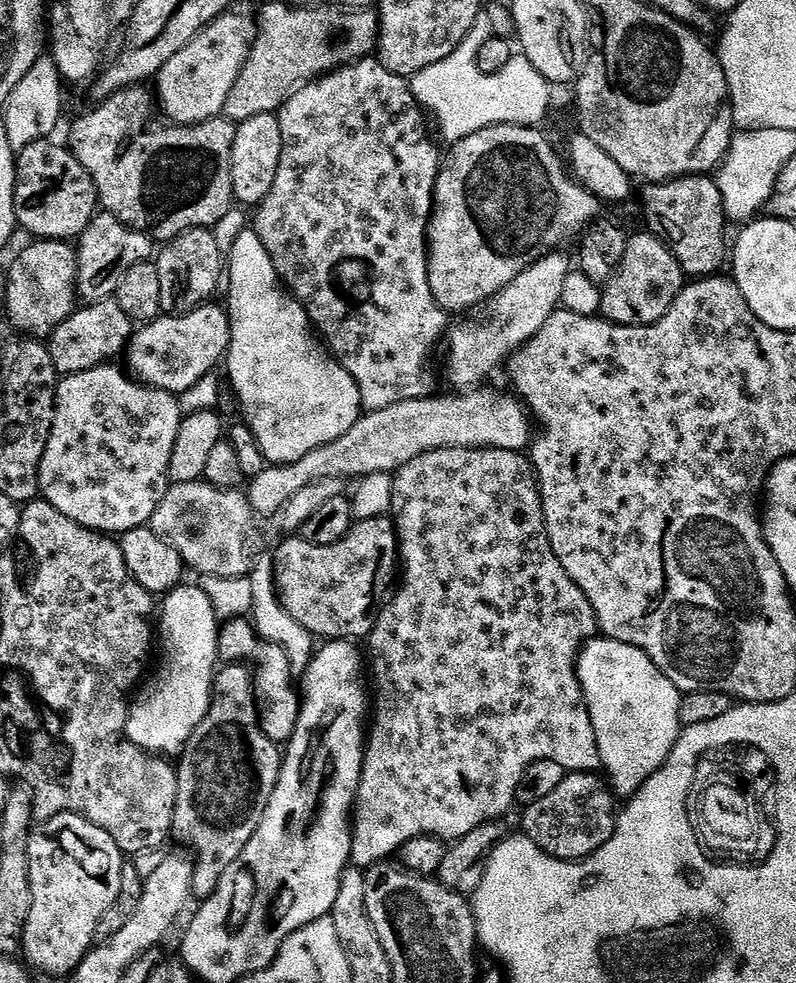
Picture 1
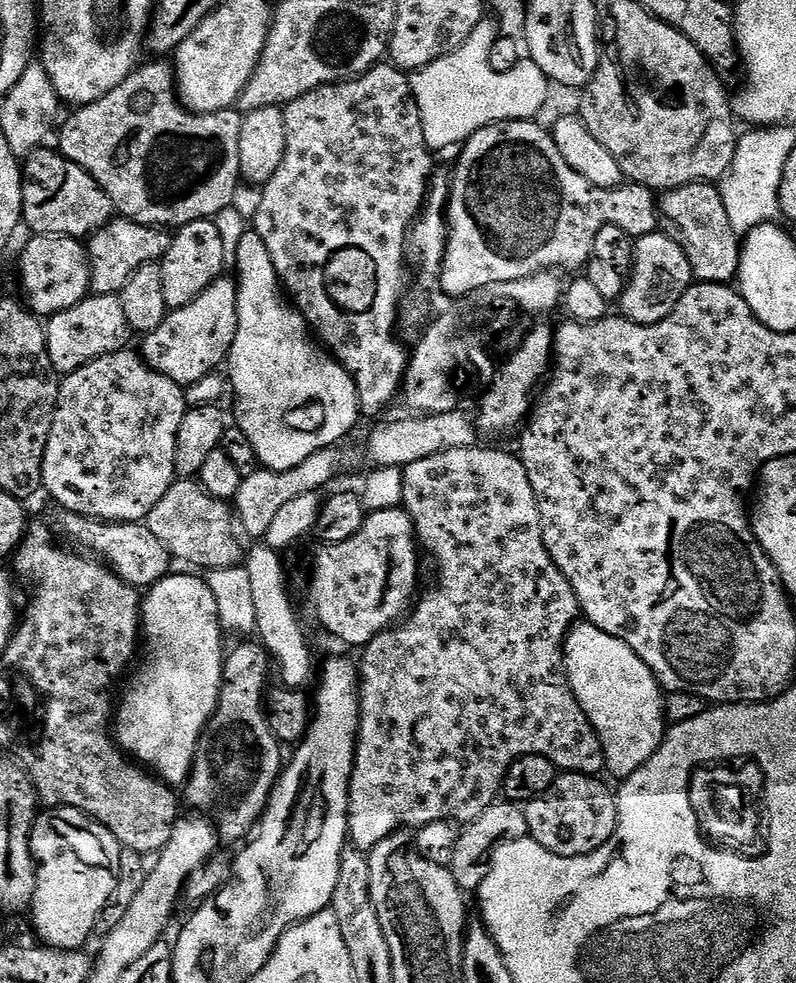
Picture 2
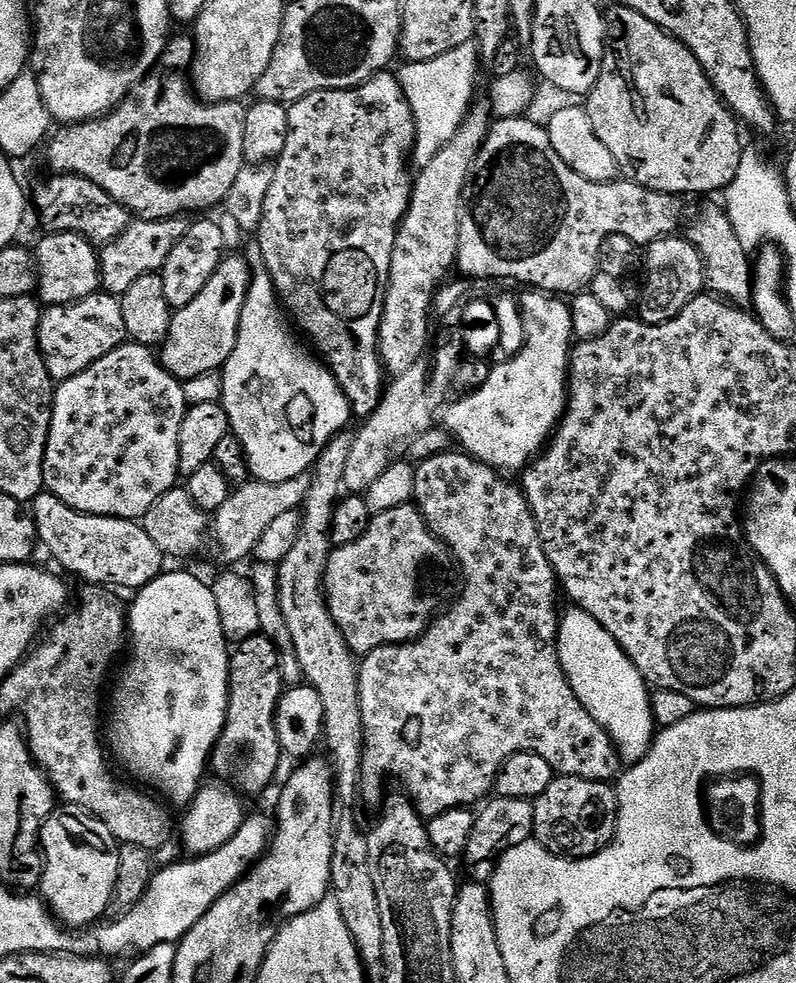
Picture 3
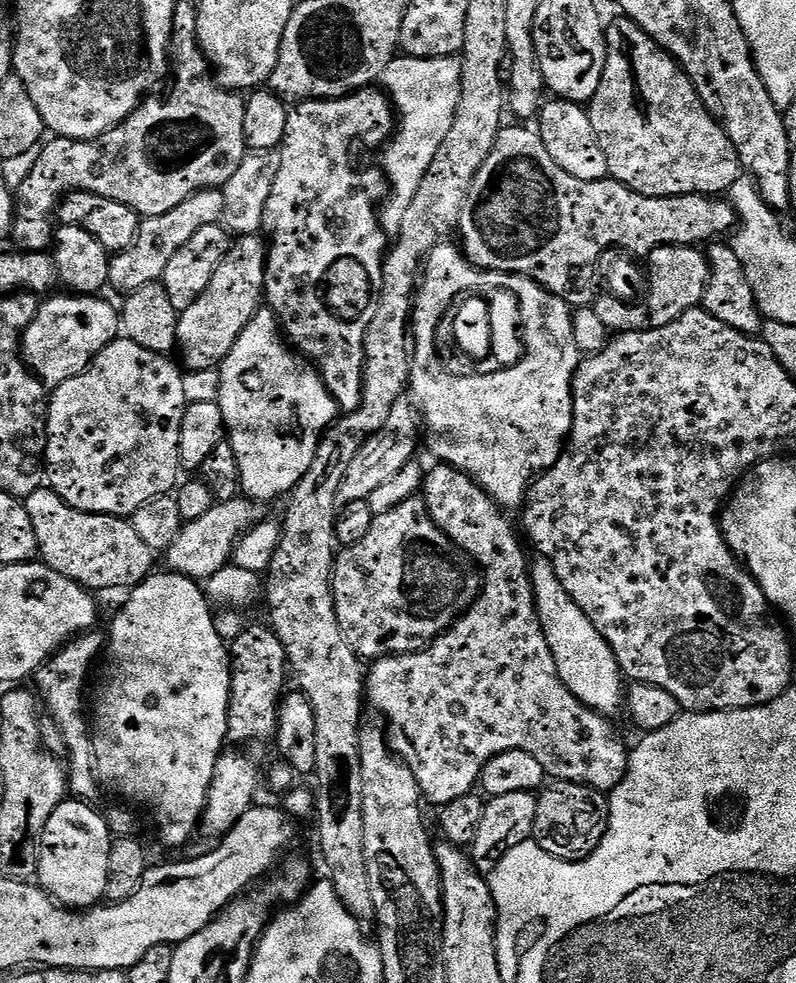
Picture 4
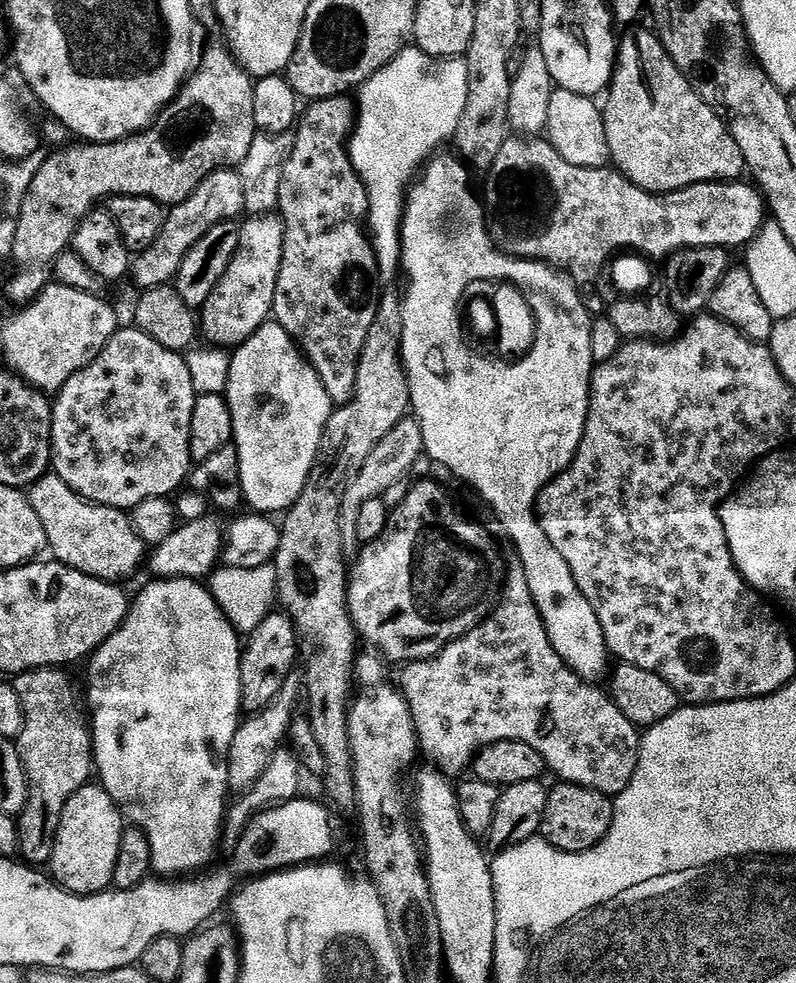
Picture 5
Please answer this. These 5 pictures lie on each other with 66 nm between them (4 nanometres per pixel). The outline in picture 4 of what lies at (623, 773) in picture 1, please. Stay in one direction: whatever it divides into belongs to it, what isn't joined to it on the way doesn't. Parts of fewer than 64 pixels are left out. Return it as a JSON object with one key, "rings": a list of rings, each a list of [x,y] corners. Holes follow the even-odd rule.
{"rings":[[[547,558],[538,560],[530,568],[532,589],[536,594],[536,608],[540,611],[540,621],[556,659],[560,677],[564,685],[588,708],[609,718],[615,717],[615,712],[619,708],[621,710],[626,700],[626,680],[620,663],[594,622],[590,622],[588,615],[580,609],[578,602],[556,577],[551,561]]]}

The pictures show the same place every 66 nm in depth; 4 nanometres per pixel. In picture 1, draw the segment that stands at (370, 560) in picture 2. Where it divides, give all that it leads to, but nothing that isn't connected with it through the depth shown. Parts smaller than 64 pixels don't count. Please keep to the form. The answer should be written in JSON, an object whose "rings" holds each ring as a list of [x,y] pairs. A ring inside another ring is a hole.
{"rings":[[[379,516],[378,518],[370,518],[369,520],[356,520],[352,529],[341,540],[334,542],[330,546],[318,546],[311,544],[299,538],[284,538],[284,541],[277,546],[276,552],[271,553],[273,560],[273,574],[276,579],[277,597],[280,599],[282,606],[285,607],[287,614],[302,627],[305,628],[313,636],[320,638],[324,636],[325,641],[330,640],[351,640],[353,642],[363,641],[374,630],[376,625],[376,617],[380,615],[381,608],[384,607],[389,599],[390,593],[393,591],[394,585],[398,580],[398,545],[396,542],[396,525],[388,516]]]}

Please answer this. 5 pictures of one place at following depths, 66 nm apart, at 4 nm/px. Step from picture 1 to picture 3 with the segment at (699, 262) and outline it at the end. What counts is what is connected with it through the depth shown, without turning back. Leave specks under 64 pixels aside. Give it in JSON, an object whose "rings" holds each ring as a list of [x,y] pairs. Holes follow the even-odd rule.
{"rings":[[[719,203],[702,205],[696,221],[689,226],[688,232],[686,228],[686,239],[700,251],[700,256],[704,259],[707,287],[717,297],[726,298],[727,303],[747,309],[752,303],[754,264],[750,259],[750,253],[742,246],[742,242],[738,242],[738,234],[734,234],[734,226],[723,207]]]}

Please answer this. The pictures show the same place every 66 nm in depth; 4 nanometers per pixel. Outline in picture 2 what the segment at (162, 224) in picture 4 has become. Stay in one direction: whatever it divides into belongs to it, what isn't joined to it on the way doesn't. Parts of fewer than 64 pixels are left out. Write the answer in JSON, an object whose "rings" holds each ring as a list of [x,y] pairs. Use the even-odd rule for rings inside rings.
{"rings":[[[114,218],[104,228],[93,232],[87,241],[86,247],[90,258],[90,270],[92,271],[91,291],[97,296],[114,296],[120,293],[126,286],[126,282],[144,264],[159,262],[164,259],[166,250],[172,244],[172,236],[162,228],[147,228],[141,224],[135,224],[132,220]]]}

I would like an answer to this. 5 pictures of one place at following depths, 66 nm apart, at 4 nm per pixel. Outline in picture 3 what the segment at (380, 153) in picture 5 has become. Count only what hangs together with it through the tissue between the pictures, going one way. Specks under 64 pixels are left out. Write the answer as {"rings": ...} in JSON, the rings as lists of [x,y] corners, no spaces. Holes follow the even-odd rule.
{"rings":[[[466,43],[461,48],[450,50],[450,54],[442,54],[433,60],[403,65],[404,73],[399,73],[398,79],[403,84],[404,92],[416,115],[414,156],[420,162],[427,162],[435,152],[441,152],[446,142],[454,138],[468,115],[473,103],[472,91],[476,88],[476,56],[478,57],[477,49],[471,43]]]}

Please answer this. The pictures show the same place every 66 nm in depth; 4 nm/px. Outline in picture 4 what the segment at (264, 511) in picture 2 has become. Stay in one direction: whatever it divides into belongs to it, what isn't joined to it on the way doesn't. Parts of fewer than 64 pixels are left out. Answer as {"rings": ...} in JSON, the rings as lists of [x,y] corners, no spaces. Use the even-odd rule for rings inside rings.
{"rings":[[[236,496],[233,500],[221,500],[213,503],[212,508],[202,514],[202,518],[187,521],[179,537],[168,548],[167,567],[178,576],[188,576],[197,582],[207,582],[218,570],[229,567],[234,553],[244,535],[265,523],[265,505],[261,501]]]}

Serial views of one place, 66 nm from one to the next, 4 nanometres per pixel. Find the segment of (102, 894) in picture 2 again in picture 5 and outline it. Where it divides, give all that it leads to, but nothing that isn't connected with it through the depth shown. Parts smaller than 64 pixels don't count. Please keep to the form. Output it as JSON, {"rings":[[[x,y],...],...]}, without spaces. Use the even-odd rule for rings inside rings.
{"rings":[[[89,782],[79,788],[70,798],[70,802],[66,802],[60,815],[60,821],[54,825],[54,839],[50,844],[50,849],[52,848],[52,869],[50,869],[52,879],[67,892],[72,892],[76,896],[92,896],[95,892],[109,891],[113,887],[114,866],[118,862],[118,846],[122,842],[125,827],[125,817],[103,786],[96,782]]]}

